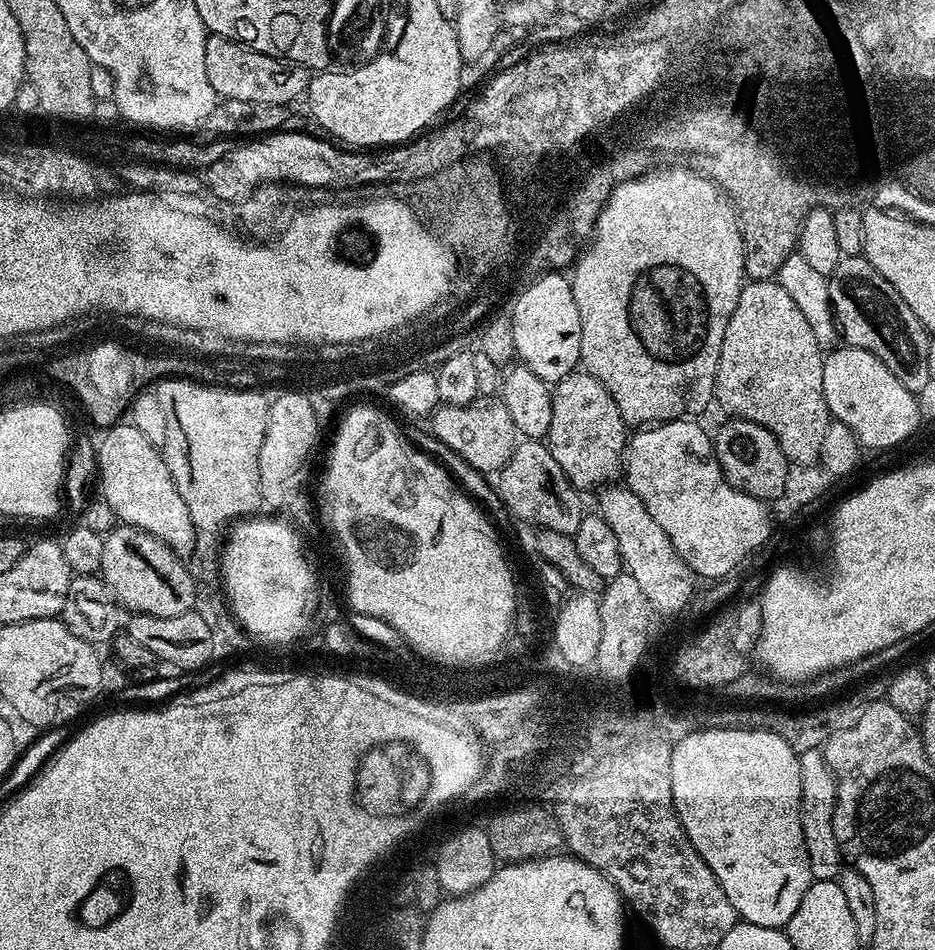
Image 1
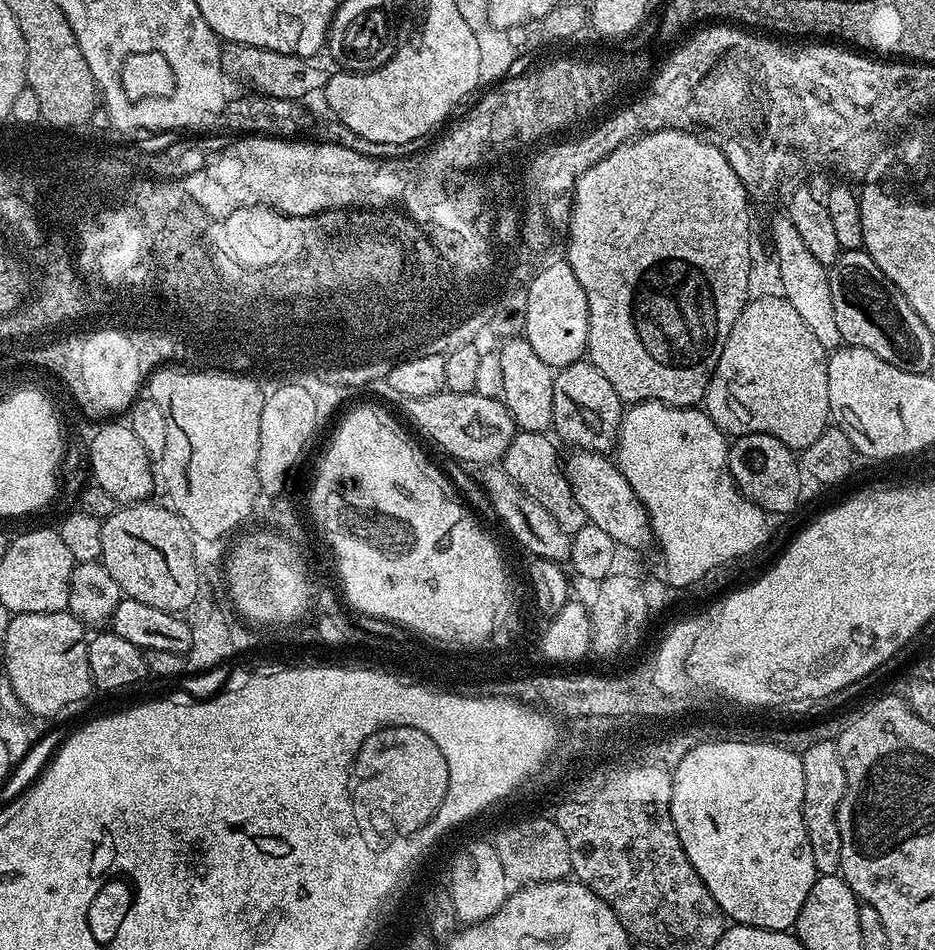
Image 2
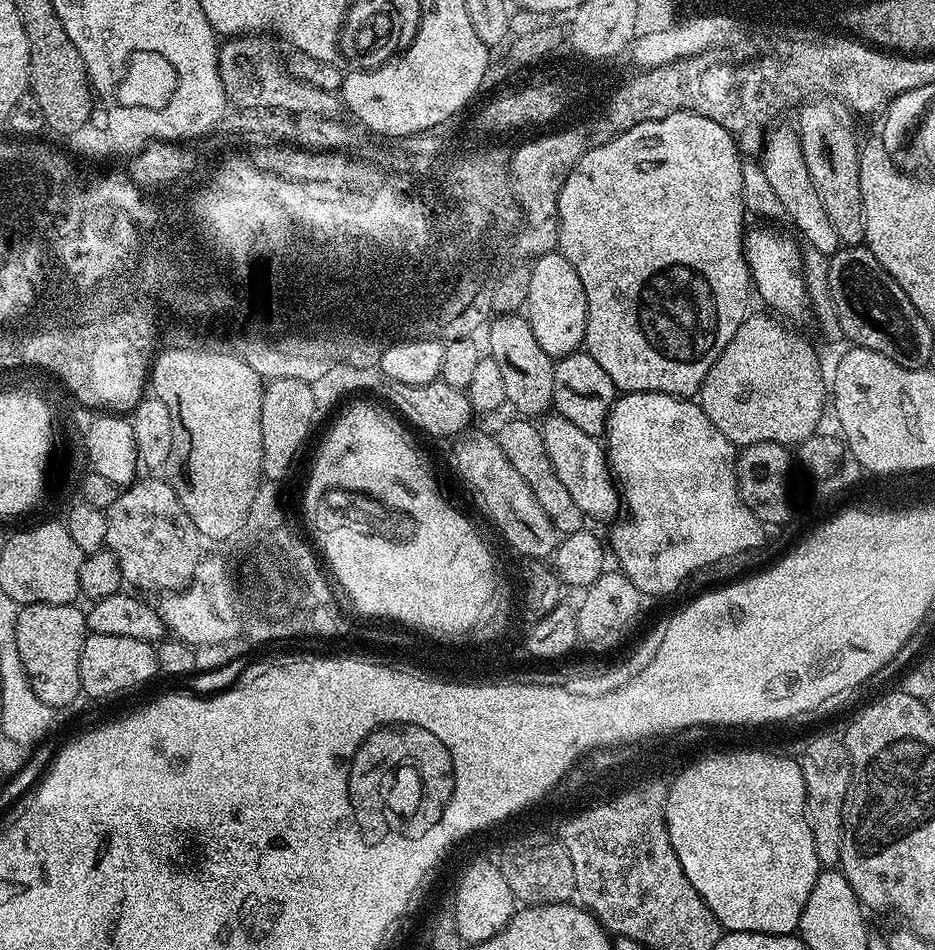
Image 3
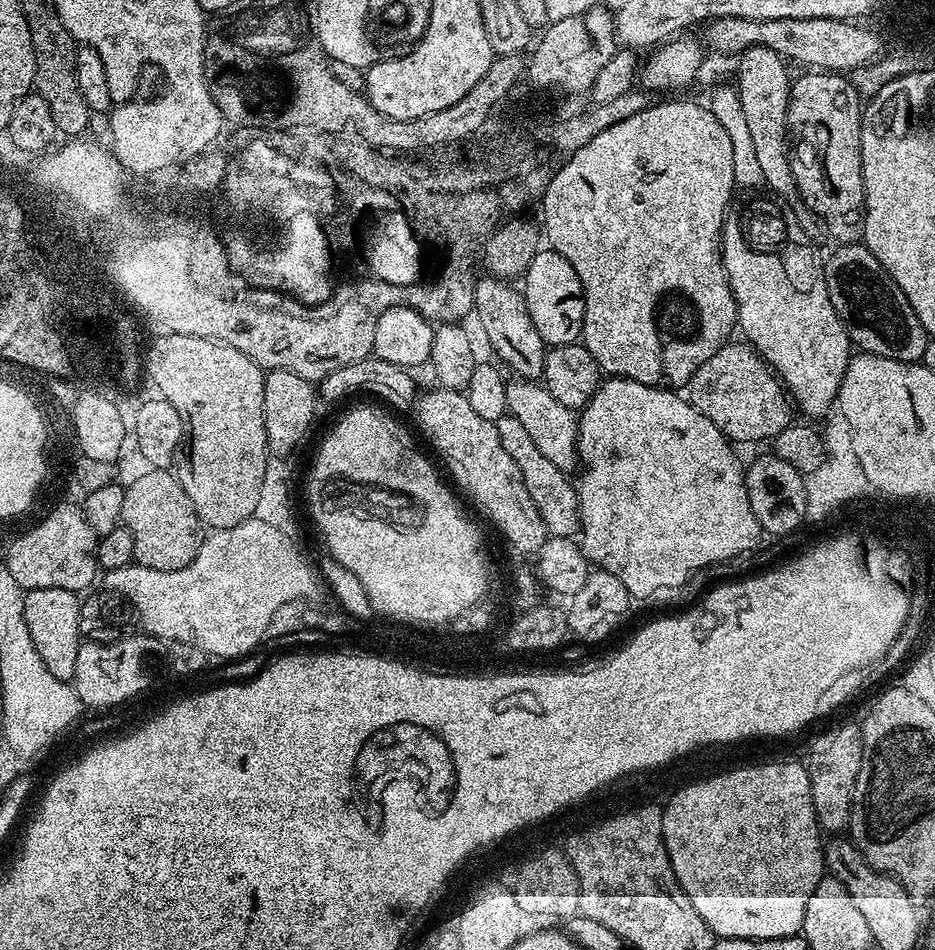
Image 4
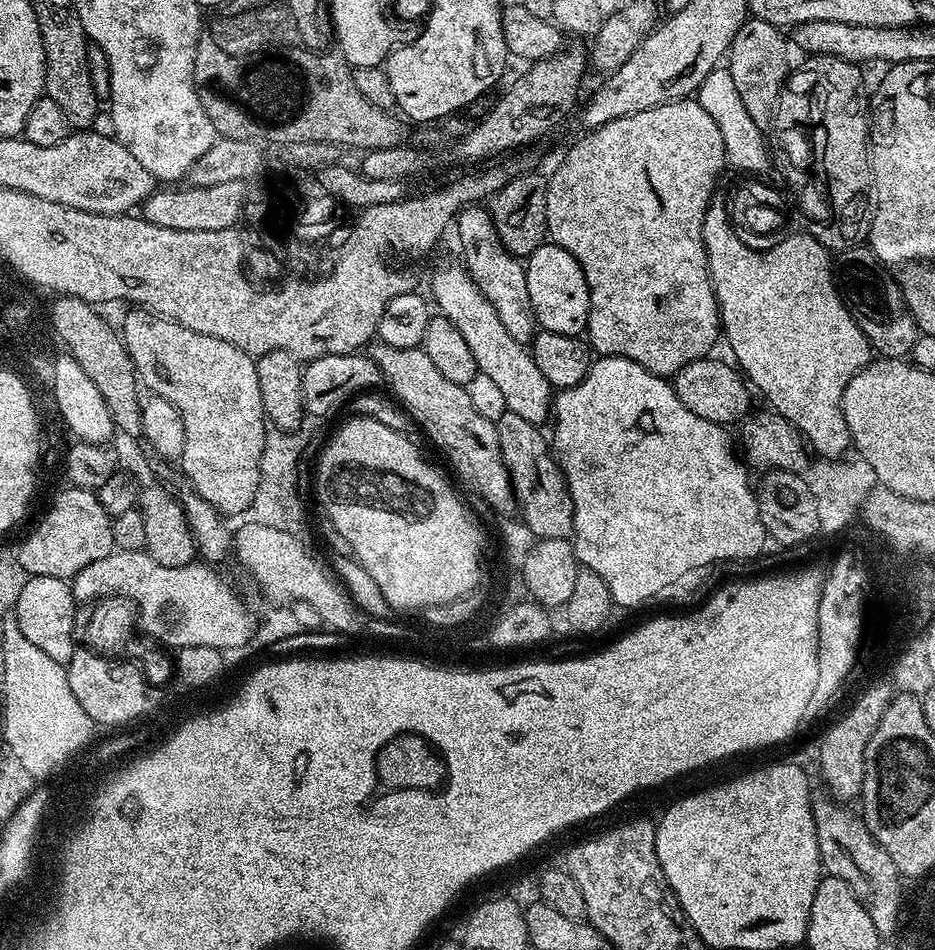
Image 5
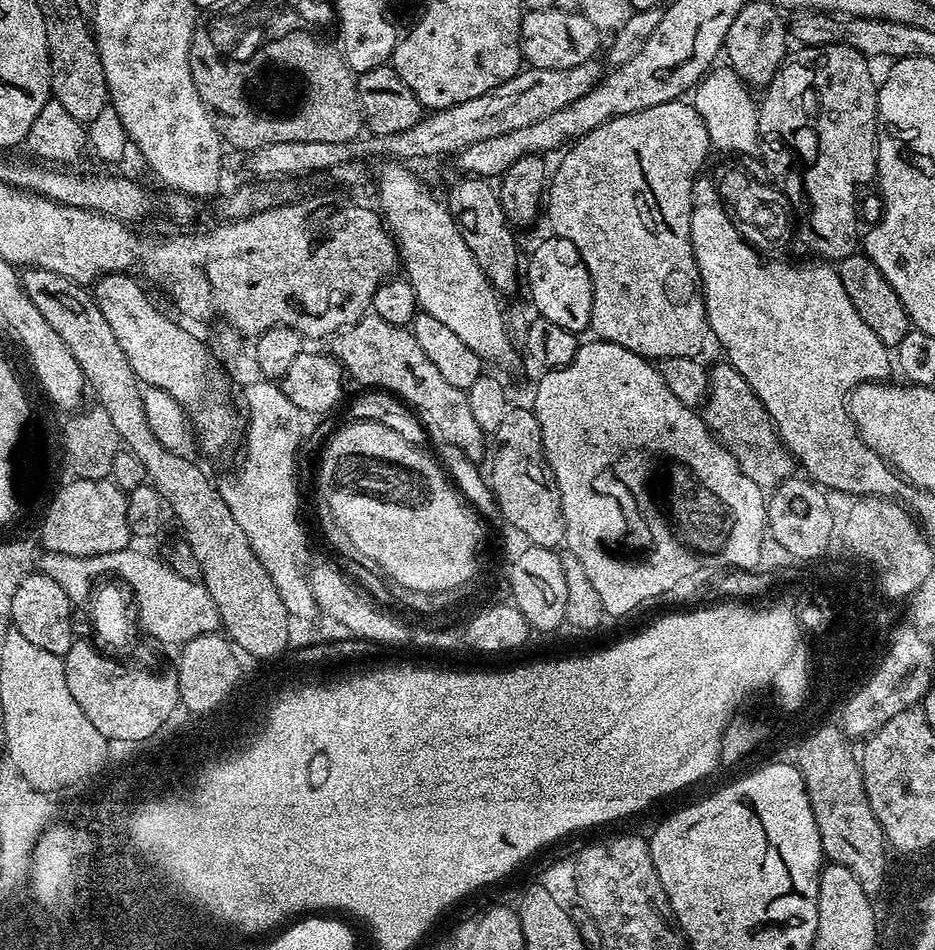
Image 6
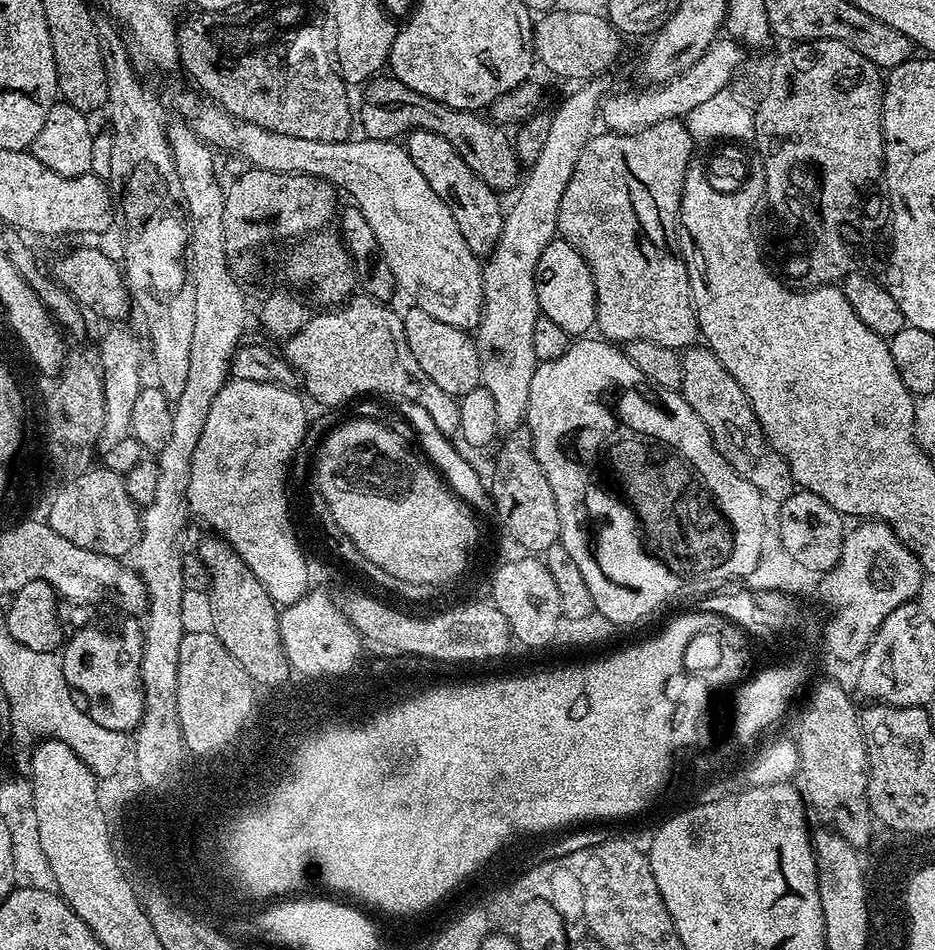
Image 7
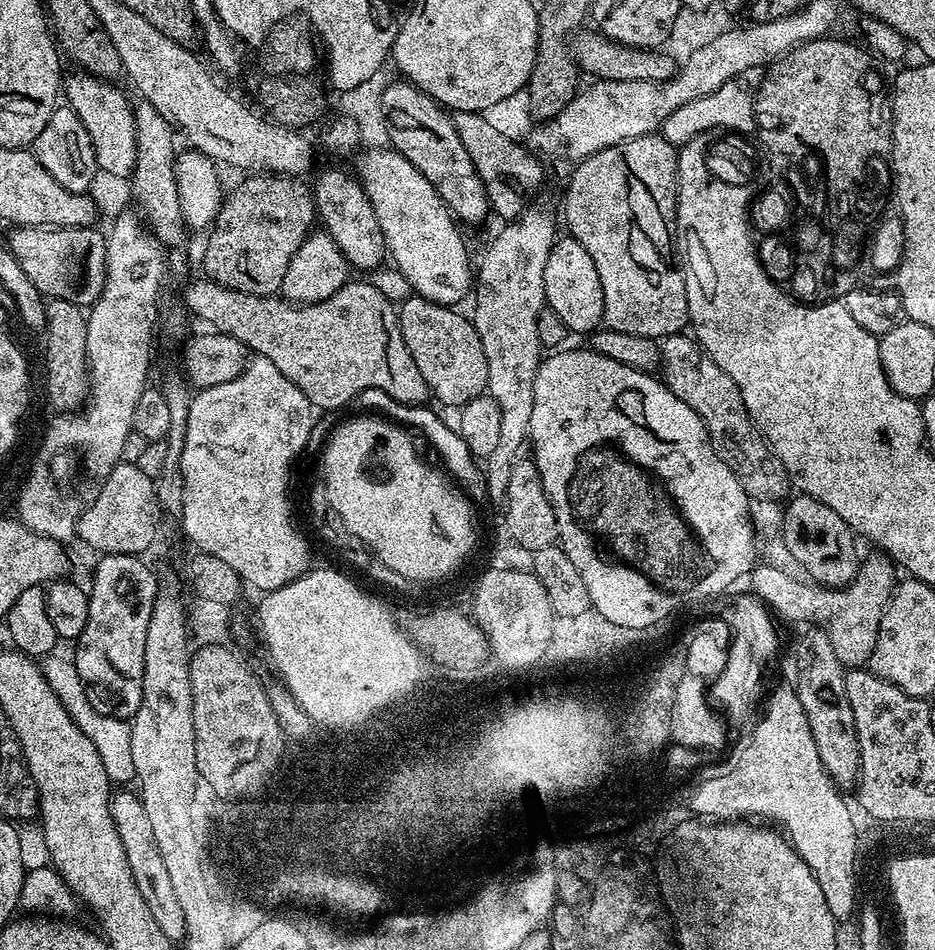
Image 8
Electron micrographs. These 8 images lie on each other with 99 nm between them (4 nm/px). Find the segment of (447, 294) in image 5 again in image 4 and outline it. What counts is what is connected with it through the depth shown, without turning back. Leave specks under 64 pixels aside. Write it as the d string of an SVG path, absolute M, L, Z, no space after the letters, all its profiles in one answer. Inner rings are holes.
M509 379L506 386L506 402L508 412L518 418L518 422L522 422L522 427L530 433L534 446L538 446L538 451L544 457L550 458L550 462L554 462L558 470L571 473L578 464L580 426L577 413L562 406L562 402L558 402L558 398L554 398L554 394L550 394L550 390L544 387L543 383L535 380Z

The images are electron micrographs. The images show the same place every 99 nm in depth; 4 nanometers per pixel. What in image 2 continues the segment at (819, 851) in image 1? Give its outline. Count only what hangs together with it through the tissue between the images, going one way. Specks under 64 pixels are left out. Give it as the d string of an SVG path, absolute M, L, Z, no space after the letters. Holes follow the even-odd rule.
M835 739L810 746L800 756L800 761L804 775L804 825L810 838L810 850L814 850L814 866L819 875L835 876L839 873L842 862L842 834L838 834L838 810L846 790L846 770L842 770L842 758L836 749Z

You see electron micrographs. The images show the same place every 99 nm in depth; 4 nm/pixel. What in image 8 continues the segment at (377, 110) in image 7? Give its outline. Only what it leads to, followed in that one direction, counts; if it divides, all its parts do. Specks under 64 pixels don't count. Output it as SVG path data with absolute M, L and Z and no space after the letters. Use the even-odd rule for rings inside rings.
M455 112L452 121L479 177L482 178L491 211L506 222L516 219L529 205L529 199L537 194L544 180L539 157L523 143L499 133L483 113Z

